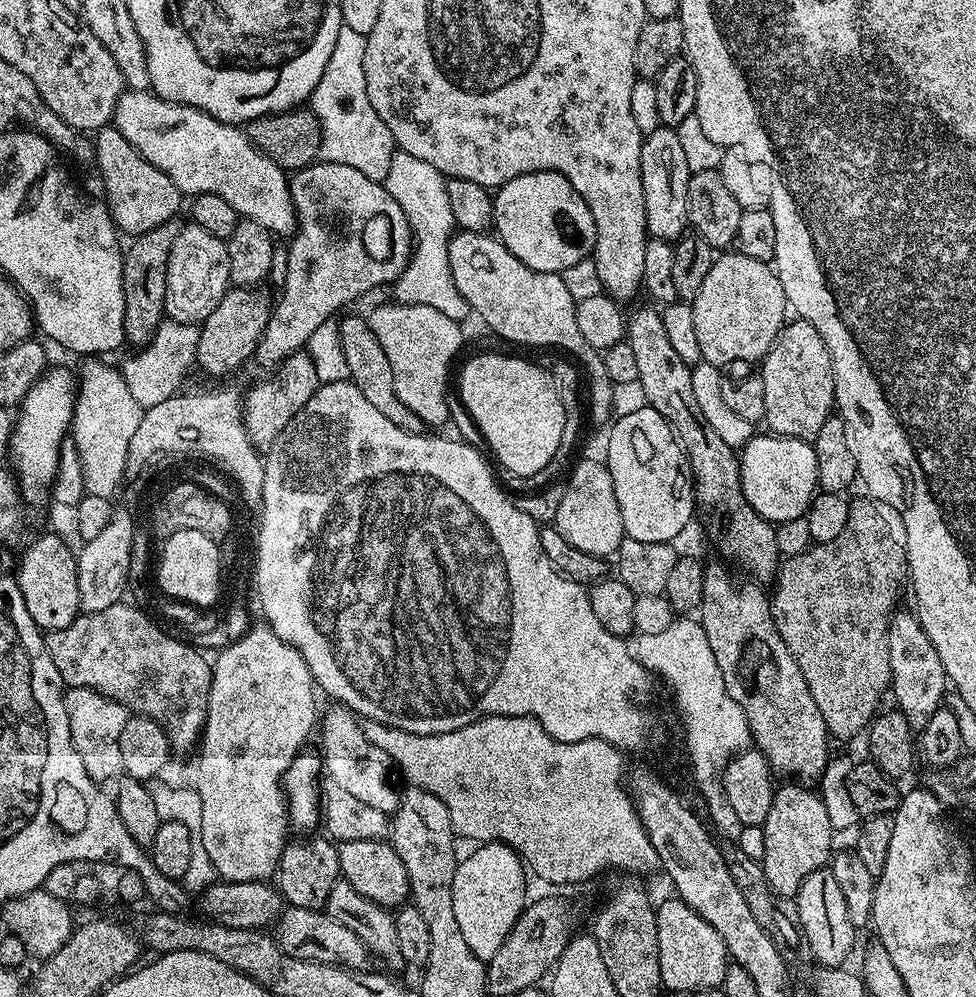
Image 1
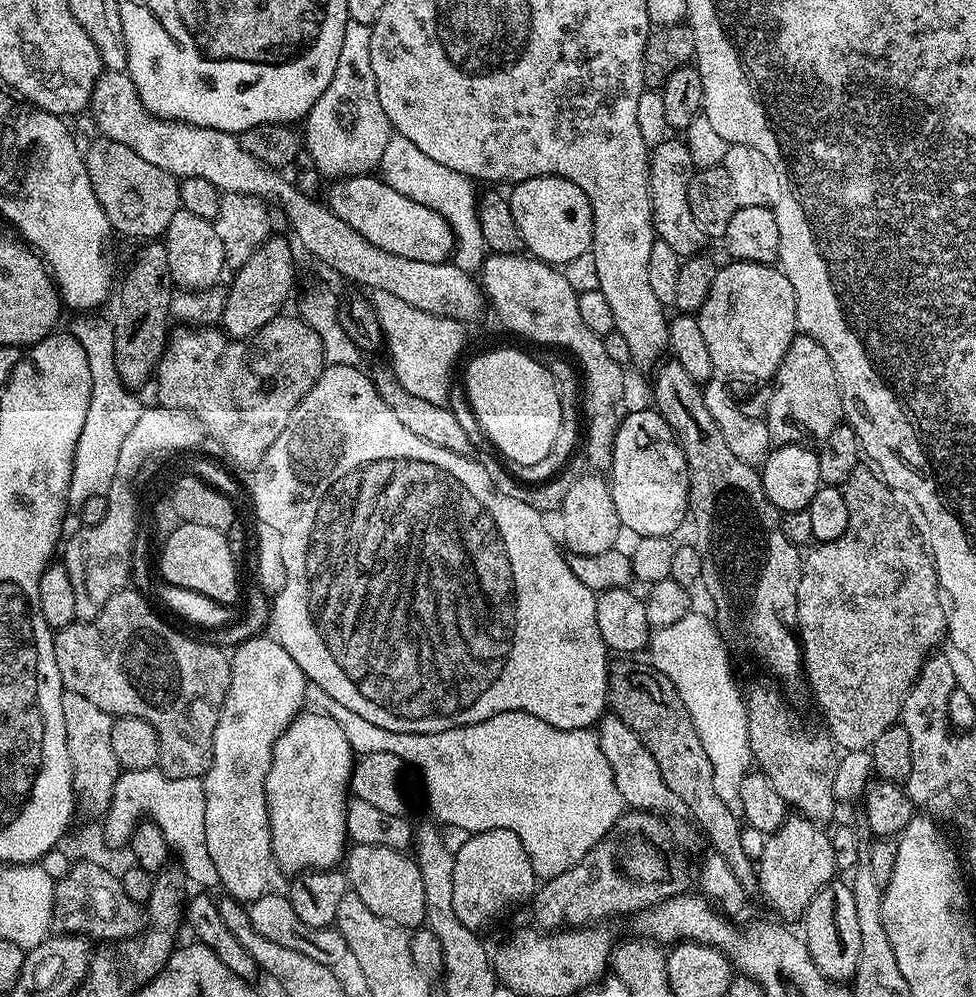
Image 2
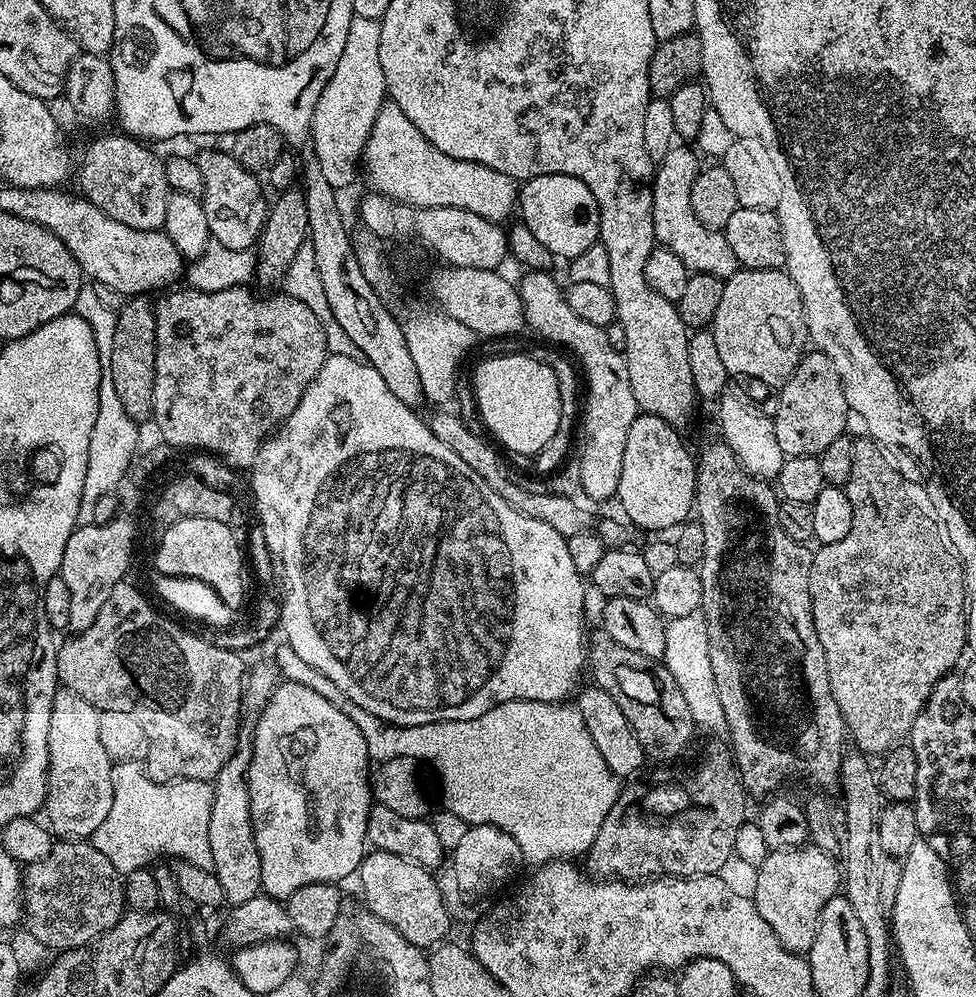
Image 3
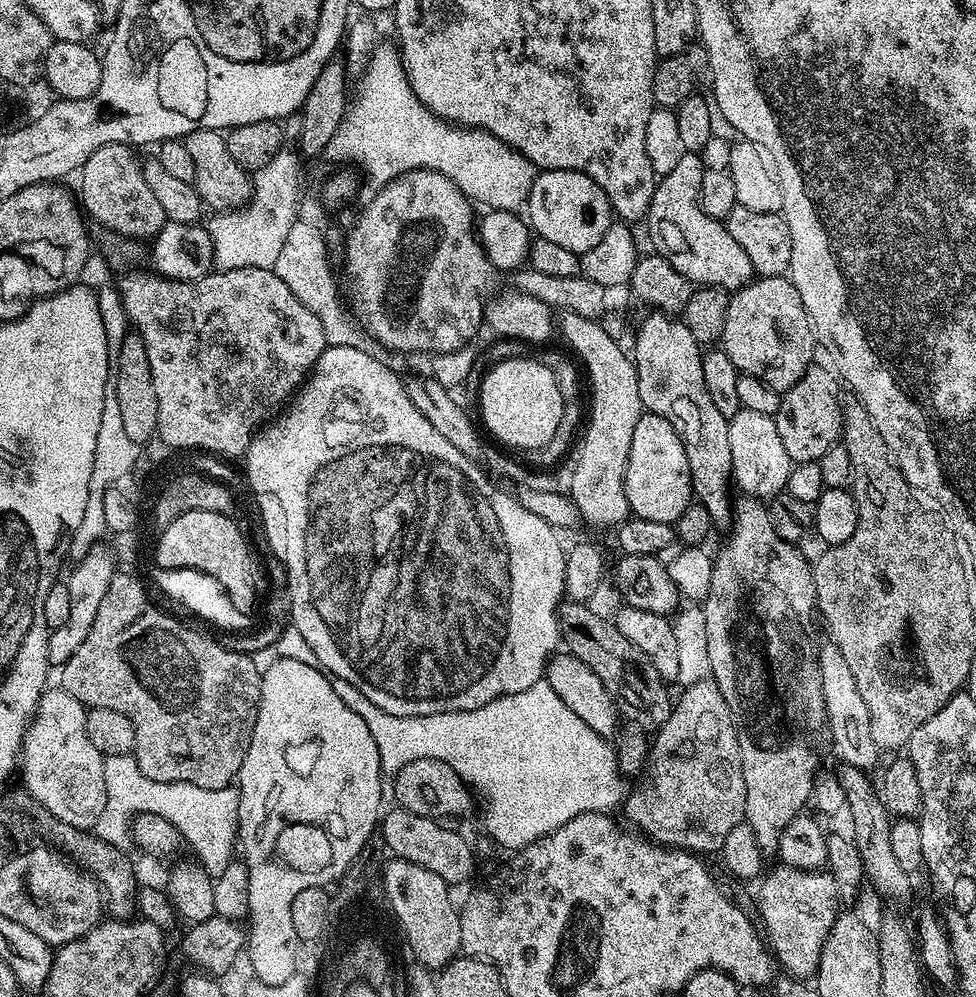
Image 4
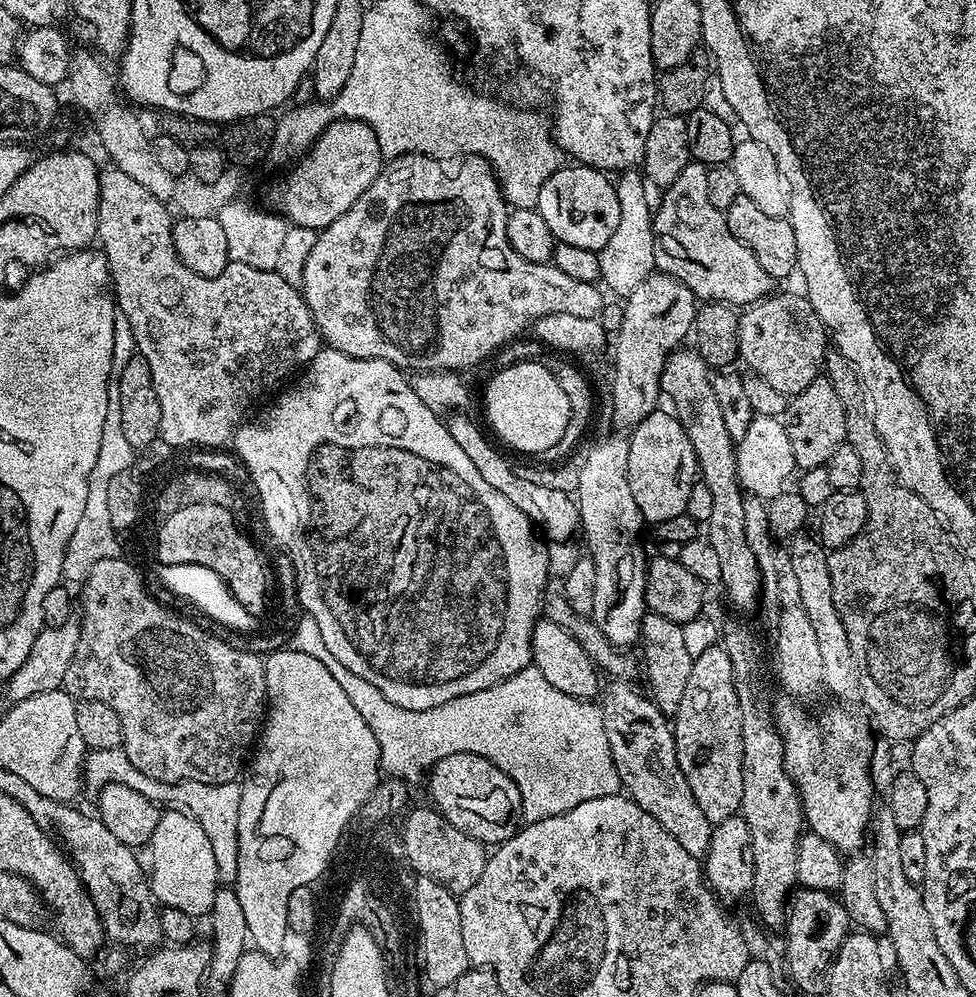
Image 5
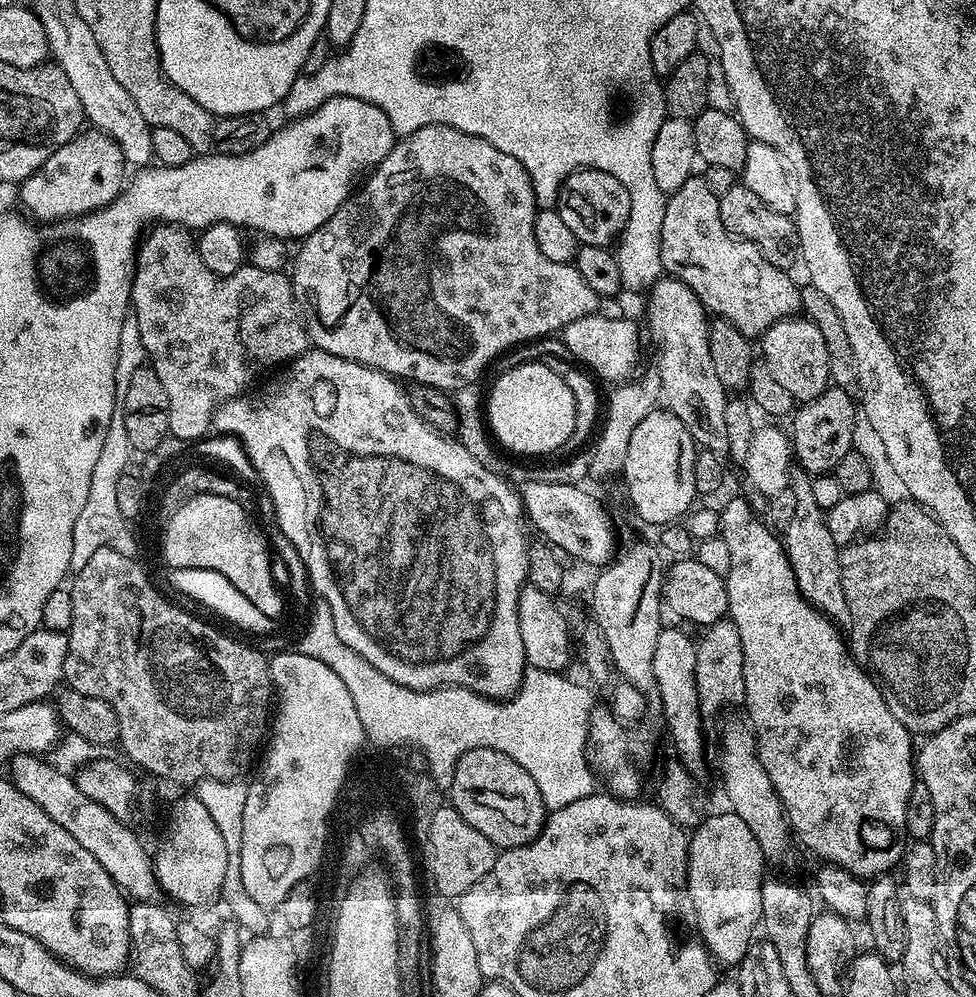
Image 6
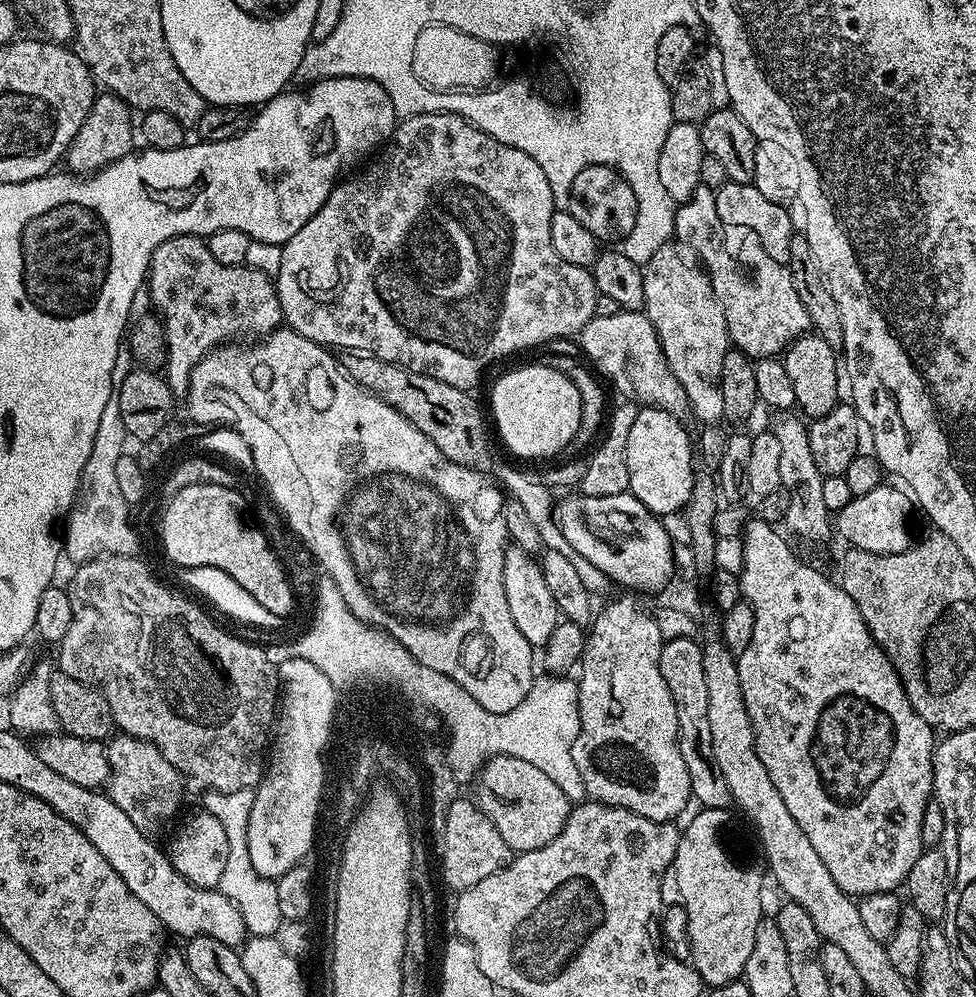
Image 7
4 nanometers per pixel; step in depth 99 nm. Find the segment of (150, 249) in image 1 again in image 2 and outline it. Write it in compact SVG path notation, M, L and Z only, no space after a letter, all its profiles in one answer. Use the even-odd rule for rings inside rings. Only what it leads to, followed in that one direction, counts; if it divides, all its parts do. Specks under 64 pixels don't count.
M148 242L144 249L137 254L132 260L132 265L128 268L128 273L124 276L124 281L119 281L118 290L120 286L120 309L116 312L116 320L112 324L114 330L114 366L118 370L118 378L122 380L124 385L133 390L140 390L140 387L144 383L153 379L156 367L159 366L160 360L164 357L164 349L168 347L170 343L170 331L168 332L168 324L170 324L170 300L174 291L174 285L172 283L172 275L170 274L170 266L168 265L168 259L166 258L166 250L164 249L163 243L160 242Z

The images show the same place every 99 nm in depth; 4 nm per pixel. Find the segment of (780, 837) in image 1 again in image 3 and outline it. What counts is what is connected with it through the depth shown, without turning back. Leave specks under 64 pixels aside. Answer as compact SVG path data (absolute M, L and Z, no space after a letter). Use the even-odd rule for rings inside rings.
M815 846L778 848L769 851L755 872L756 885L750 889L750 895L758 914L766 918L770 930L778 934L778 942L786 950L807 954L818 930L822 906L842 888L842 868L837 857Z

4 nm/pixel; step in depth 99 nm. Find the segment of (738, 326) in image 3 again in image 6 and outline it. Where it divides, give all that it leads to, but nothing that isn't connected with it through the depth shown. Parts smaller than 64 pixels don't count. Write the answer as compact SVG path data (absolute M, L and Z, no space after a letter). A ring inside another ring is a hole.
M804 316L788 317L772 324L761 337L762 359L777 383L791 394L796 402L813 400L829 387L828 350L822 334L812 320Z

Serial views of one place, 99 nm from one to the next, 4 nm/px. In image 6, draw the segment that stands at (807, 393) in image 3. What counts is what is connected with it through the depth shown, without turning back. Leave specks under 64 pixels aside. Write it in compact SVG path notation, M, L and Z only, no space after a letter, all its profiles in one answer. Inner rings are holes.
M829 386L825 388L818 398L805 400L791 413L792 428L790 427L790 439L792 451L797 465L805 468L809 477L823 476L835 473L838 462L850 451L853 451L856 440L856 412L858 416L858 404L852 401L851 391L847 387Z

